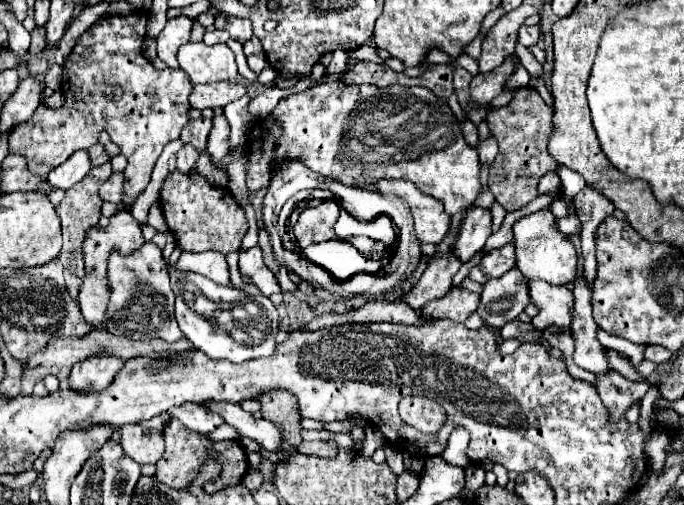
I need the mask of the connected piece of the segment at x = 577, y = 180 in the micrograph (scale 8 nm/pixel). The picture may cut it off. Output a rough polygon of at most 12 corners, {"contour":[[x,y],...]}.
{"contour":[[561,167],[558,175],[562,192],[570,198],[574,196],[586,186],[581,174]]}

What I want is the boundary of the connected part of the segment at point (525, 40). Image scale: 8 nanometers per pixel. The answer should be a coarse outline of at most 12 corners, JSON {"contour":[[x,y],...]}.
{"contour":[[522,25],[518,42],[532,46],[538,42],[538,25]]}

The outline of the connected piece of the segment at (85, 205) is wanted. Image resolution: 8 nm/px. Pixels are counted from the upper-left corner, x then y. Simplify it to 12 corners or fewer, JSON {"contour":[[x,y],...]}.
{"contour":[[110,162],[94,166],[56,206],[70,296],[84,278],[82,242],[100,220]]}

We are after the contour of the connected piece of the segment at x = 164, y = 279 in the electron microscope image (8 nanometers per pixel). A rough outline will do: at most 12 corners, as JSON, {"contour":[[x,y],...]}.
{"contour":[[154,242],[108,256],[104,328],[180,340],[166,260]]}

